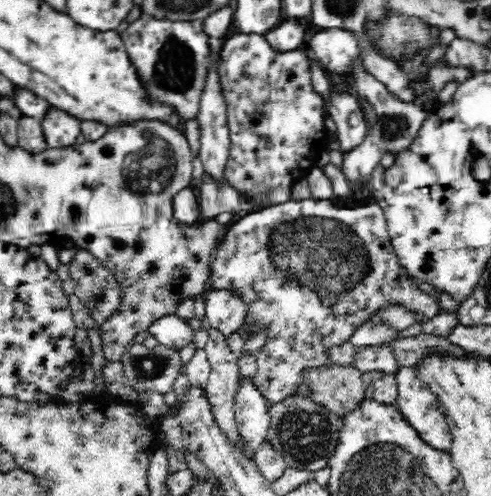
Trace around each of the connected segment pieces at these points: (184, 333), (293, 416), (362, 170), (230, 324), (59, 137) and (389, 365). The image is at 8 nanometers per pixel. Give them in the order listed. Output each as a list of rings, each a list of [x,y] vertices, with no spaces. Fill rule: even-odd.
[[[166,315],[158,318],[148,326],[147,331],[163,344],[172,348],[183,349],[193,342],[195,332],[186,319],[177,315]]]
[[[298,394],[273,403],[269,408],[269,416],[271,423],[267,441],[286,461],[288,468],[316,472],[329,465],[343,427],[344,420],[341,416],[325,411],[322,404]]]
[[[358,58],[354,60],[353,77],[355,78],[353,85],[355,96],[359,96],[358,98],[362,98],[362,100],[368,100],[368,104],[372,106],[372,110],[376,114],[376,124],[369,126],[369,123],[367,123],[367,134],[362,144],[354,148],[352,152],[343,154],[344,170],[342,172],[346,179],[352,181],[353,188],[358,189],[362,180],[371,178],[372,171],[380,164],[380,158],[382,158],[384,152],[390,152],[390,154],[396,156],[412,146],[412,142],[418,137],[422,123],[438,107],[451,101],[458,85],[456,83],[446,83],[445,88],[438,93],[437,98],[434,100],[428,102],[417,100],[415,103],[410,104],[410,102],[402,102],[394,94],[390,94],[382,82],[376,80],[374,76],[367,72],[361,58],[360,60]]]
[[[220,289],[203,294],[206,320],[212,329],[219,330],[227,337],[238,331],[246,318],[246,303],[232,291]]]
[[[49,104],[41,121],[49,148],[74,145],[81,134],[81,120],[53,104]]]
[[[388,343],[358,347],[353,366],[364,373],[396,373],[399,369],[393,348]]]

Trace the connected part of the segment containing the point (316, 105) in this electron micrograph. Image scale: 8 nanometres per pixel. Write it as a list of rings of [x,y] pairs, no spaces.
[[[233,31],[225,40],[219,60],[219,75],[228,106],[227,125],[231,144],[224,178],[230,187],[238,190],[244,201],[244,210],[292,201],[292,186],[301,178],[306,178],[334,137],[324,122],[324,104],[328,101],[314,91],[312,85],[310,56],[302,48],[280,52],[273,48],[265,35],[247,35]]]

